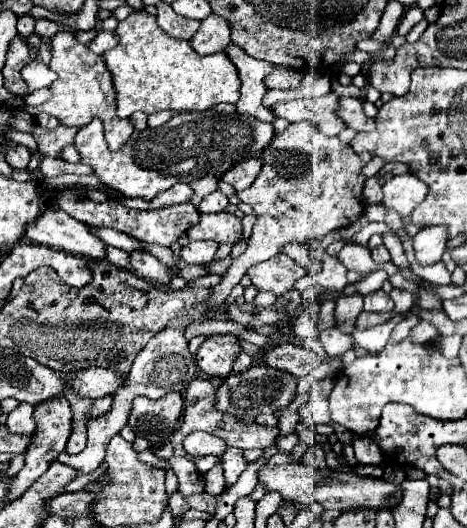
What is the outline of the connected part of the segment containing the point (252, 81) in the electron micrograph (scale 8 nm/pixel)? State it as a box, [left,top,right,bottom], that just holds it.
[225,45,275,123]

